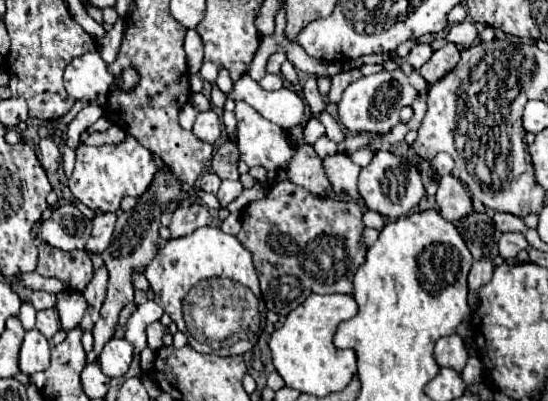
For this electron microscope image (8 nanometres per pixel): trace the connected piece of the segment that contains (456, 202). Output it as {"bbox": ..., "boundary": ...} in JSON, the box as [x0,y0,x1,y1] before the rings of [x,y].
{"bbox":[435,175,473,221],"boundary":[[[453,175],[443,177],[435,197],[437,197],[439,209],[441,209],[443,217],[447,217],[447,221],[459,221],[461,217],[467,217],[473,211],[473,201],[467,195],[465,185],[461,185],[461,181],[455,179]]]}

